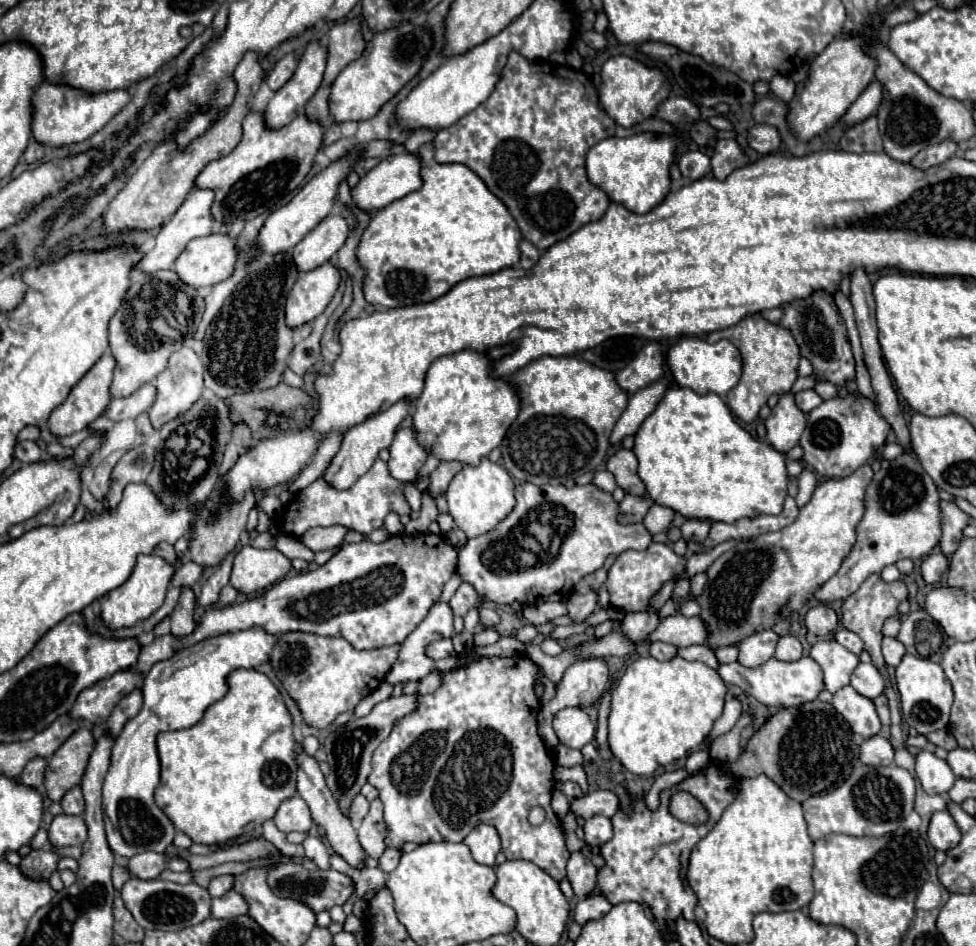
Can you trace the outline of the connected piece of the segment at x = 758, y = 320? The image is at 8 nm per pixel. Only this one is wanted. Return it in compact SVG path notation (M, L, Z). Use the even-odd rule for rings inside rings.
M761 316L745 318L739 326L735 326L735 330L731 326L731 328L725 328L725 330L711 332L711 334L707 334L707 340L709 342L729 340L739 348L739 352L743 356L743 376L741 376L739 384L735 388L731 388L729 394L727 394L727 404L729 404L731 412L743 422L757 420L757 414L759 414L761 406L767 404L767 398L771 394L789 392L793 382L797 380L799 346L795 344L795 340L791 340L791 332L787 332L785 328L779 328L777 324L765 322ZM737 332L741 332L739 338L735 336Z

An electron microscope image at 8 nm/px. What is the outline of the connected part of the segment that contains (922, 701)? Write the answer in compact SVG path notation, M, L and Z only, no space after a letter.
M905 654L901 664L895 670L895 682L901 696L901 714L903 720L913 726L919 734L929 734L933 730L941 730L949 724L949 710L953 704L953 688L943 668L937 662L931 662L921 656Z

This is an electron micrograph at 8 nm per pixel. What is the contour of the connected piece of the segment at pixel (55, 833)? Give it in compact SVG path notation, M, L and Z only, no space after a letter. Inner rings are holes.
M59 814L49 826L49 844L53 848L81 846L87 840L87 826L83 816Z

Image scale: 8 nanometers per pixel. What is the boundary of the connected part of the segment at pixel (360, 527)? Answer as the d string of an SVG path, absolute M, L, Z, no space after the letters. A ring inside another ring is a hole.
M375 460L365 476L361 476L347 492L335 492L335 488L323 488L323 480L315 480L311 486L301 490L291 502L285 504L283 512L279 514L279 530L301 538L303 532L315 526L345 526L349 530L371 534L373 530L383 526L383 520L389 512L396 512L400 516L410 515L412 510L404 498L404 483L389 476L387 464L383 460Z

